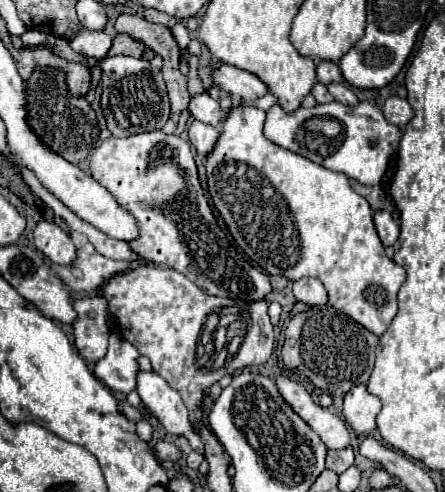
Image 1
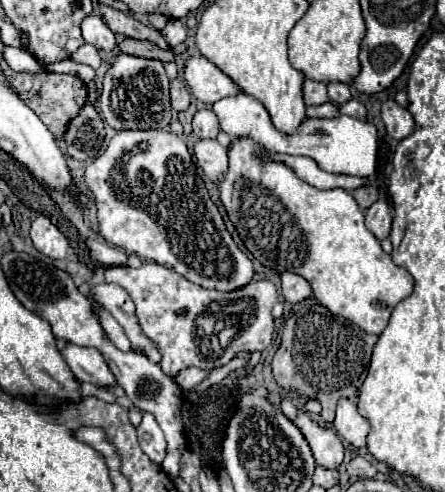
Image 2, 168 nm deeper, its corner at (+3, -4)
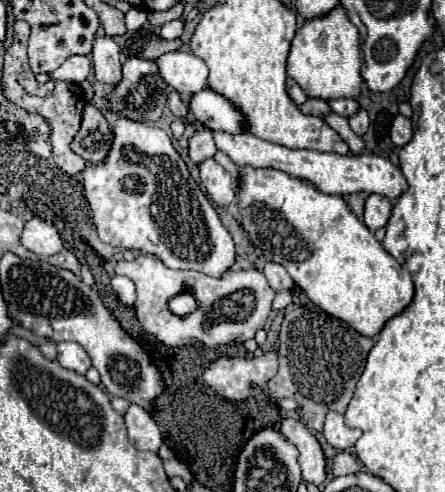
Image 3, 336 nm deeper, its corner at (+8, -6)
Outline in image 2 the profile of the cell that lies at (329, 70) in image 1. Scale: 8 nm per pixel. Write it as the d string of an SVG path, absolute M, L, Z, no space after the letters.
M329 82L327 92L329 92L329 98L333 104L341 104L341 102L347 102L351 98L349 86L343 82Z

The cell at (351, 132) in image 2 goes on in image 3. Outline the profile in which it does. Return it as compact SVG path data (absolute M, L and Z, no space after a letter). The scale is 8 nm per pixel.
M204 88L190 96L190 110L202 124L208 124L212 130L220 132L244 132L246 122L244 116L228 102L224 96Z

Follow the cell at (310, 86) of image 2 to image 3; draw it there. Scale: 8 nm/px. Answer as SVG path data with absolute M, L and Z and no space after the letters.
M288 78L288 80L286 80L286 92L288 92L290 100L292 100L294 104L298 104L298 106L300 106L300 104L304 104L304 102L308 100L308 96L304 94L304 90L302 90L302 88L292 80L292 78Z

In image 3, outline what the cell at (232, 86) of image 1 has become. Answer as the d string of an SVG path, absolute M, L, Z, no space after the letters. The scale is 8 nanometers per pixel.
M168 52L156 58L160 76L168 86L172 86L178 94L190 96L192 92L200 92L206 88L208 68L206 64L190 52Z

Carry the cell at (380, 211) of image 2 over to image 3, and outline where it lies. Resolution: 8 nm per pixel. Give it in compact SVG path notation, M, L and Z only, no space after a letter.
M370 194L366 198L366 208L364 208L364 224L368 226L370 232L376 232L378 228L386 226L388 218L392 214L392 202L386 196L380 194Z

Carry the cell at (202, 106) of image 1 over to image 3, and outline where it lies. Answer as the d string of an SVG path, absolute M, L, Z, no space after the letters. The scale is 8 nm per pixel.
M208 130L196 132L190 138L188 154L190 154L190 158L192 158L194 164L200 164L202 160L212 158L216 154L216 146L214 146L214 140L212 140L212 132L208 132Z

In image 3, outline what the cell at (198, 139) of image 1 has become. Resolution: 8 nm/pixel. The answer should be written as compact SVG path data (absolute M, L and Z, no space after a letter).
M208 158L204 164L200 164L200 180L216 206L228 206L234 202L236 192L230 174L214 158Z

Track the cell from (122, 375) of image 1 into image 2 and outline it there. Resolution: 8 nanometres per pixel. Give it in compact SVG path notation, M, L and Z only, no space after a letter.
M67 344L61 352L65 356L65 362L71 366L73 374L81 382L91 382L95 386L117 386L117 380L105 356L97 348L83 348L83 346Z

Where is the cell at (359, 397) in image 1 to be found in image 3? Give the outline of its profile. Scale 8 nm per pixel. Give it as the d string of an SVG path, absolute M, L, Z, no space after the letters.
M328 412L326 416L326 422L324 422L324 438L330 446L338 448L338 450L348 450L348 448L354 448L360 432L348 428L344 424L344 416L338 414L338 412Z

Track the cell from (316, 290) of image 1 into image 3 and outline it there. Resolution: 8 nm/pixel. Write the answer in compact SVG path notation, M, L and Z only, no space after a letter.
M266 264L264 266L264 276L268 280L268 284L276 290L276 292L282 292L282 290L292 290L294 288L294 282L290 278L290 274L280 266L280 264Z

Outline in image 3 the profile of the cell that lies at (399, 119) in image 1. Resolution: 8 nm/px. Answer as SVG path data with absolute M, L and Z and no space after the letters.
M396 116L390 128L390 140L396 146L406 146L412 140L412 122L404 116Z

